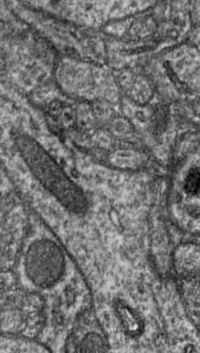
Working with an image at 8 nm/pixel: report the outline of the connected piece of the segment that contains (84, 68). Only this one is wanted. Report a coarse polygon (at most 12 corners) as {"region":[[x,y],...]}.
{"region":[[71,55],[59,56],[54,80],[64,94],[118,107],[115,72]]}

